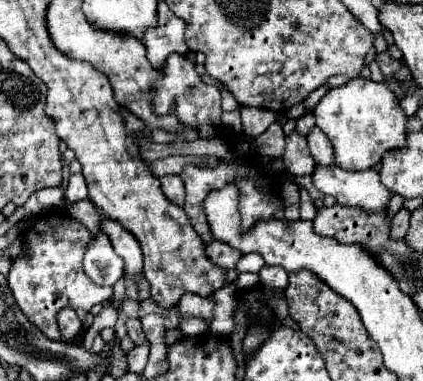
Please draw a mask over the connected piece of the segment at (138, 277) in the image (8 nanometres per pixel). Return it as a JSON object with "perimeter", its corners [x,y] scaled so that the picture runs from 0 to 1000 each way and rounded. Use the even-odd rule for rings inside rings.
{"perimeter":[[[243,575],[239,596],[258,617],[272,664],[296,685],[296,722],[324,748],[329,790],[352,785],[357,753],[352,753],[348,732],[338,727],[338,669],[333,669],[329,633],[305,606],[296,606],[281,585],[272,585],[262,575]]]}

